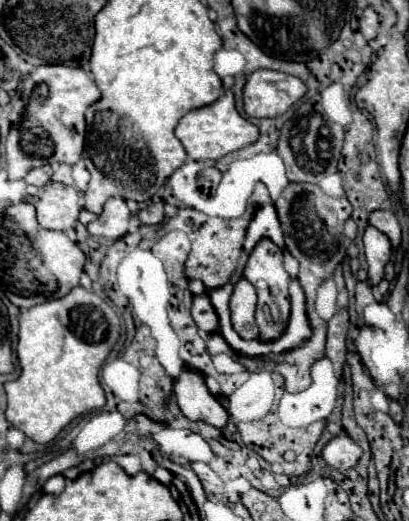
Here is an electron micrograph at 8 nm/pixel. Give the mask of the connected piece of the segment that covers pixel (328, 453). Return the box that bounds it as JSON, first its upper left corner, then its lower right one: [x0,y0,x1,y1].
[321,431,361,471]

